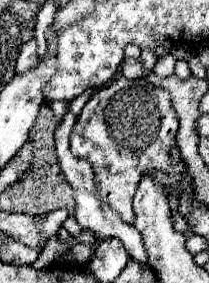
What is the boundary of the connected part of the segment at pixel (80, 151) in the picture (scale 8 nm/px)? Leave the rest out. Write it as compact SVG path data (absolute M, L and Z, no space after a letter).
M117 78L109 86L97 90L89 102L85 104L77 124L73 126L73 132L69 136L69 146L73 156L85 158L91 162L93 172L95 172L95 188L99 200L109 204L127 224L135 222L135 212L133 212L133 196L137 192L139 180L147 174L151 178L159 178L157 186L161 186L161 192L169 196L171 192L177 192L181 196L183 192L183 174L187 170L185 162L181 158L173 158L171 152L175 148L175 134L179 130L179 118L175 116L175 110L171 106L169 94L165 90L153 86L145 78L139 80L127 80L127 78Z

